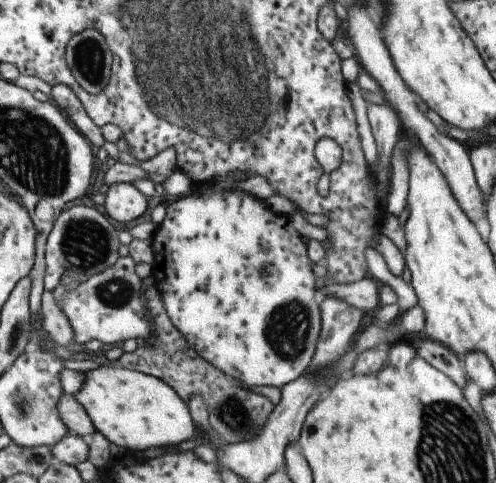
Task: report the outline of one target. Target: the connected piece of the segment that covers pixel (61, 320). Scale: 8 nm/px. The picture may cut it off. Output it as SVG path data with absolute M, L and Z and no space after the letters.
M44 291L40 297L42 320L40 328L47 334L54 346L64 347L74 342L72 327L63 312L57 308L53 291Z

